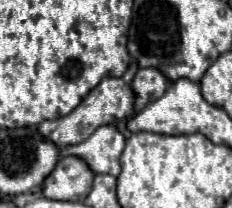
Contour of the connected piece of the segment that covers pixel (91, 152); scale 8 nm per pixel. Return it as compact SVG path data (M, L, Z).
M104 125L98 127L86 141L72 147L62 147L60 157L76 155L84 159L94 173L110 173L116 177L120 173L118 159L122 149L124 149L124 135L114 125Z

